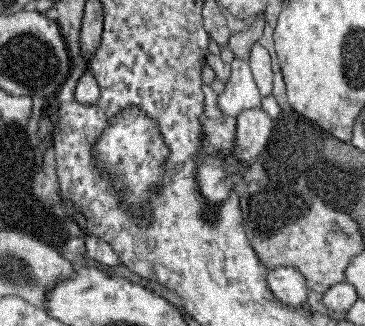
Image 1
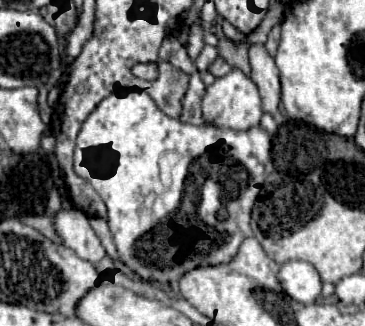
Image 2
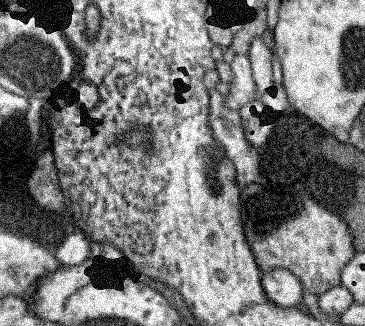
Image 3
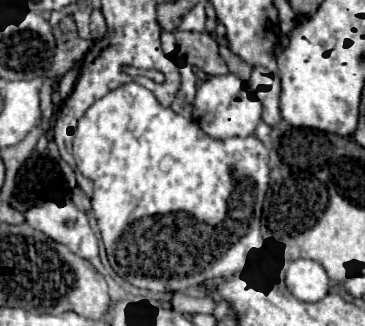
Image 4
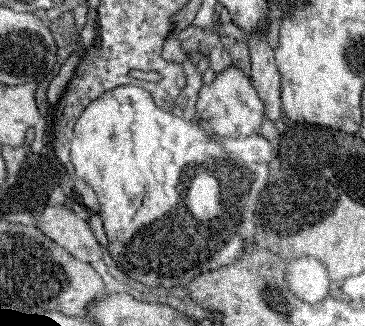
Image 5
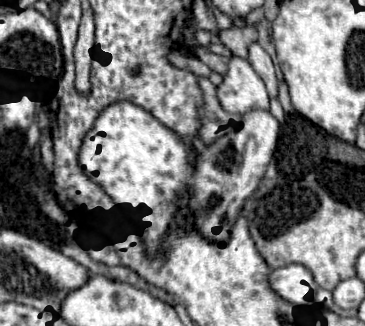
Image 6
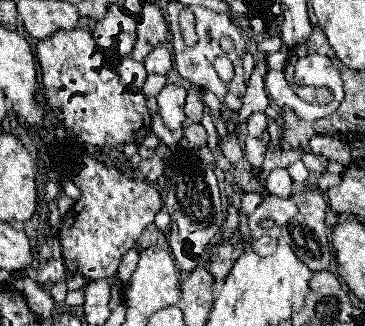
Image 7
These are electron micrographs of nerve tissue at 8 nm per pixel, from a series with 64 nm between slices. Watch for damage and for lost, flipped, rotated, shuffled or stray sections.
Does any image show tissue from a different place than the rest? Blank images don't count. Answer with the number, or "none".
7

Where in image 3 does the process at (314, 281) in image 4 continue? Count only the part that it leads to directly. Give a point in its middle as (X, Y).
(280, 285)

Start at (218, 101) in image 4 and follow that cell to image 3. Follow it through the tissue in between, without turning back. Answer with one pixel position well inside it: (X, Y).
(243, 90)

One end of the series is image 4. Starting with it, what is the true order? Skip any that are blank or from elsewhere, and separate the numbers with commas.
4, 5, 2, 6, 1, 3

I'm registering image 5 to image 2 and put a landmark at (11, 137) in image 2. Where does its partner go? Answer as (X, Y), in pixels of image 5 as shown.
(10, 137)

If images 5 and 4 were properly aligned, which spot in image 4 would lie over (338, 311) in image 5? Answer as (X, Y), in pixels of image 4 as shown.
(334, 311)

